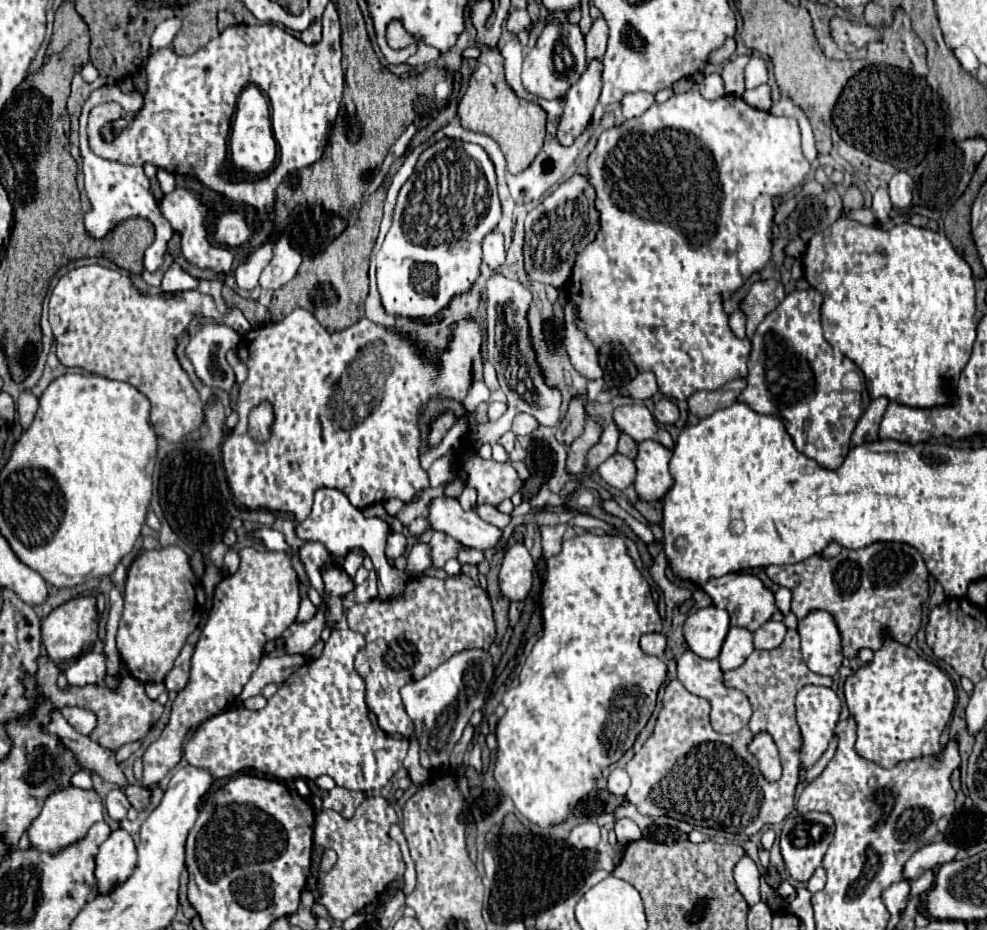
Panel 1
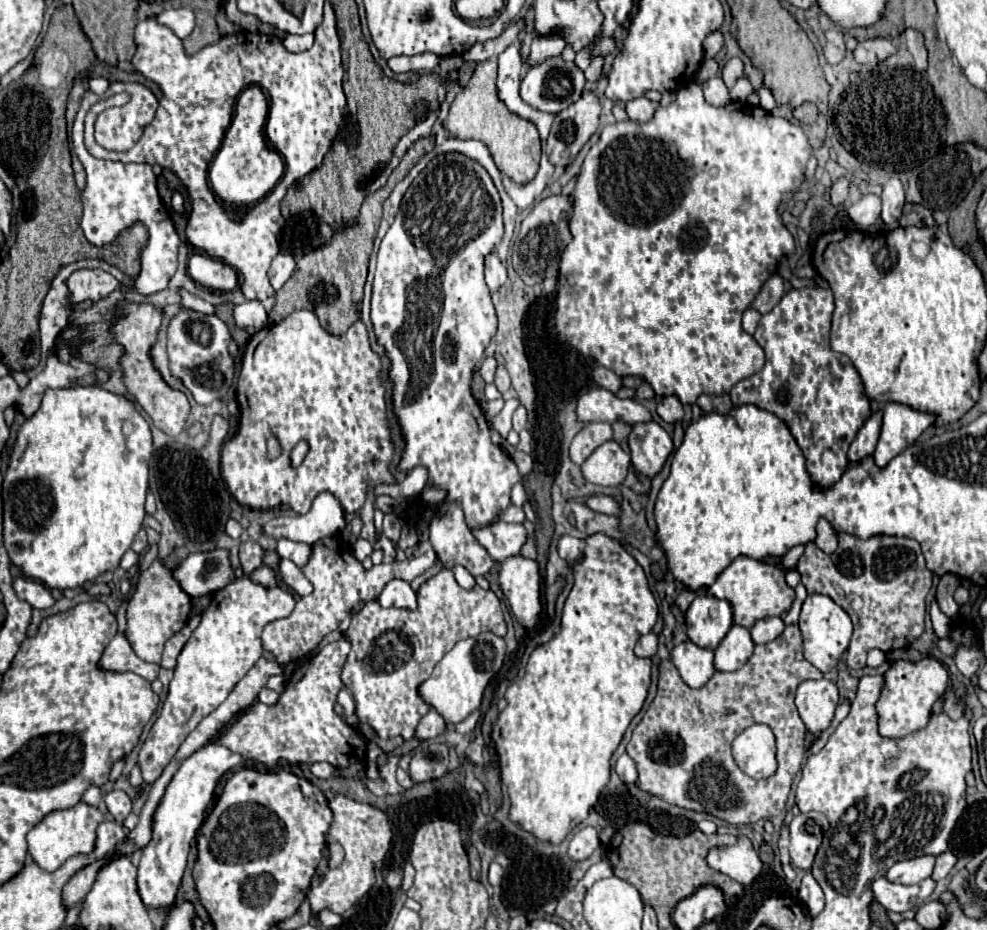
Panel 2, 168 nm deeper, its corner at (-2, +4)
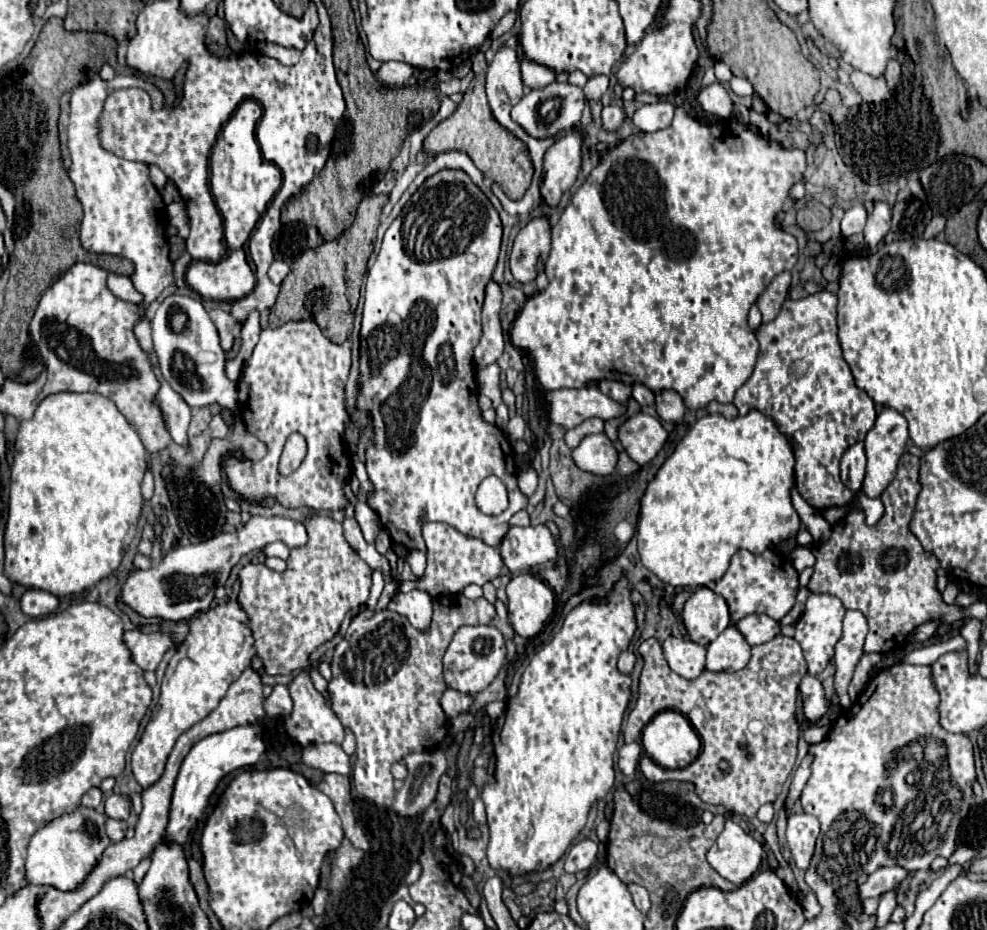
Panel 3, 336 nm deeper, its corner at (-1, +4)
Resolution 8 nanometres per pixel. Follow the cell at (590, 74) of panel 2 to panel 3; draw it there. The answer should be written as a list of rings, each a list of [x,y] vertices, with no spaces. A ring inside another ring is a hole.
[[[591,76],[583,88],[587,100],[599,100],[609,88],[609,78],[607,76]]]

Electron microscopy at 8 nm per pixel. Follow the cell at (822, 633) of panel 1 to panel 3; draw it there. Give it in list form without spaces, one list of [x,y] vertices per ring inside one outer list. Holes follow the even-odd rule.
[[[811,594],[809,596],[805,610],[803,610],[799,622],[795,624],[795,640],[803,648],[803,656],[807,660],[809,674],[821,674],[827,668],[827,664],[831,662],[835,644],[837,644],[837,640],[841,640],[841,624],[843,624],[845,612],[847,610],[837,596],[831,596],[831,594]]]

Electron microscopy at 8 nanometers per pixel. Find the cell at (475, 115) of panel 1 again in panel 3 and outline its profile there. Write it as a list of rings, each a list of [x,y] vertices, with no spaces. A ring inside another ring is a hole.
[[[483,52],[473,54],[471,62],[473,62],[475,76],[473,76],[467,92],[463,94],[461,104],[449,118],[439,122],[431,130],[423,148],[433,154],[441,154],[447,150],[467,152],[471,156],[471,160],[475,162],[475,166],[487,178],[501,184],[503,192],[509,198],[517,200],[525,194],[525,190],[529,188],[531,178],[533,178],[533,164],[529,160],[529,150],[525,148],[525,144],[521,144],[521,140],[517,140],[517,136],[513,136],[513,132],[505,132],[505,128],[501,128],[501,124],[497,124],[497,120],[493,120],[493,112],[491,112],[487,96],[485,96],[485,72],[489,66],[485,62]]]

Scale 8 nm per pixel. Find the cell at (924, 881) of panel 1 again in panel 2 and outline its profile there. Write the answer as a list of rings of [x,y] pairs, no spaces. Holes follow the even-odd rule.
[[[944,852],[942,856],[936,858],[936,866],[934,866],[932,878],[934,878],[934,880],[946,878],[946,876],[952,872],[952,868],[956,866],[956,862],[958,862],[958,858],[956,858],[952,852]]]

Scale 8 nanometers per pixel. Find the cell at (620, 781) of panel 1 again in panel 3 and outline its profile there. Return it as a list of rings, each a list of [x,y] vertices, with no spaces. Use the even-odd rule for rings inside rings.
[[[631,742],[631,744],[625,744],[621,750],[619,750],[619,770],[625,774],[625,776],[631,776],[635,774],[637,766],[639,766],[639,760],[641,760],[641,746],[637,742]]]

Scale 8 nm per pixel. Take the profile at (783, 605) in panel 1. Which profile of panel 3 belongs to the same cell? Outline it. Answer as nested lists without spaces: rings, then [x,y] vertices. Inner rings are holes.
[[[795,548],[791,552],[791,562],[793,562],[793,568],[797,572],[803,572],[805,568],[809,568],[809,566],[815,564],[815,558],[813,558],[813,554],[811,554],[809,548]]]

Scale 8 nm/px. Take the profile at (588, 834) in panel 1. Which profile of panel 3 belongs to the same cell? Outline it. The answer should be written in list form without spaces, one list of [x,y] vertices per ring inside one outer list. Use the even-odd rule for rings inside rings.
[[[589,838],[579,840],[567,852],[565,872],[583,872],[583,870],[589,870],[591,864],[595,862],[595,856],[597,856],[597,844],[593,840],[589,840]]]

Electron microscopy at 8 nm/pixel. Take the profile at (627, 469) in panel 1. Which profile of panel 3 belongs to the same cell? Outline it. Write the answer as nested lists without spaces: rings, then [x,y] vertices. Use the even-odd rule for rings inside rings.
[[[593,434],[585,436],[581,444],[573,450],[575,464],[589,474],[597,476],[609,476],[615,472],[617,466],[617,450],[613,442],[605,434]]]

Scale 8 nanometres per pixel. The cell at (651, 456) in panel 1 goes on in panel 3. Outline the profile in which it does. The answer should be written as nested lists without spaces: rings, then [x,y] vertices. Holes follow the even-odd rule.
[[[635,414],[619,428],[619,442],[639,464],[649,464],[667,442],[667,430],[649,414]]]

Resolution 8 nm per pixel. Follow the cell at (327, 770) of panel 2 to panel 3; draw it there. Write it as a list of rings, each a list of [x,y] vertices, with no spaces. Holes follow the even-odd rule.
[[[311,744],[303,748],[303,762],[321,772],[335,772],[349,776],[349,756],[339,744]]]

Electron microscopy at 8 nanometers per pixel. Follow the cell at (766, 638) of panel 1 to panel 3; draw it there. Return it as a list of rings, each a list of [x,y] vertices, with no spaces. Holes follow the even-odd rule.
[[[751,614],[751,616],[745,616],[743,620],[739,620],[735,624],[739,628],[739,632],[745,636],[745,640],[751,644],[751,646],[757,646],[757,644],[765,644],[769,642],[771,638],[775,638],[779,634],[779,624],[765,616],[765,614]]]

